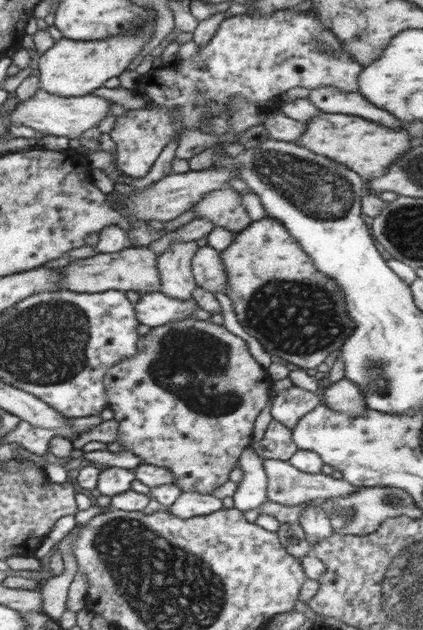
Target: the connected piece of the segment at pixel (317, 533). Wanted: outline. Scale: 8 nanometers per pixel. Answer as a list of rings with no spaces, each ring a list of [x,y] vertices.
[[[314,499],[303,502],[302,505],[305,509],[301,511],[298,519],[298,524],[302,528],[305,540],[311,547],[333,533],[330,520],[318,506],[321,501],[322,499]]]

